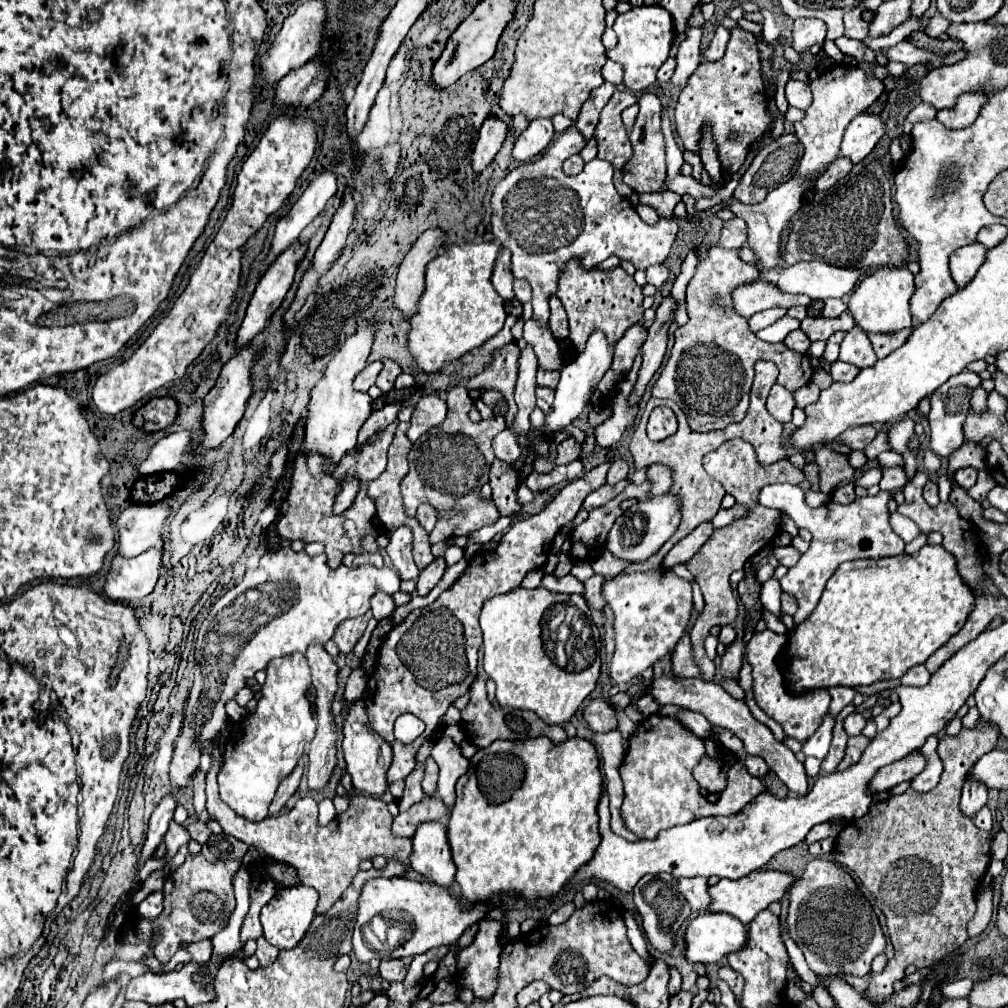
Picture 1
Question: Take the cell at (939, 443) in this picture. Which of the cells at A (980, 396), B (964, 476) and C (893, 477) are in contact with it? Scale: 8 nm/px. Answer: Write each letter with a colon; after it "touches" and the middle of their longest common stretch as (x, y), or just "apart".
A: touches (971, 397)
B: apart
C: apart

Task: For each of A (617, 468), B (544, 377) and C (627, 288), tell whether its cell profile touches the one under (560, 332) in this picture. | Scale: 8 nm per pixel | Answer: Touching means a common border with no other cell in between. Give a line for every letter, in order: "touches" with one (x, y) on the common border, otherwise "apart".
A: apart
B: apart
C: touches (565, 312)

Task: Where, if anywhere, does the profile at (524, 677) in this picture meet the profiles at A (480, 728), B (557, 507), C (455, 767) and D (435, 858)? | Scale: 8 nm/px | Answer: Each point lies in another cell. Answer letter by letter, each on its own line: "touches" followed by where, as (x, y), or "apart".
A: touches (546, 722)
B: touches (481, 609)
C: apart
D: apart

